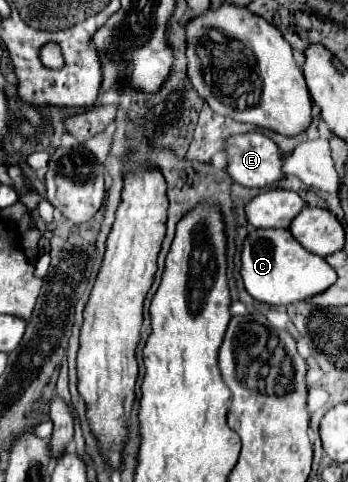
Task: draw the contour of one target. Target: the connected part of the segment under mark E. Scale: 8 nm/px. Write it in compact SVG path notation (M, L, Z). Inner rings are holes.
M259 131L233 135L225 141L227 173L243 187L267 187L283 177L277 145Z

